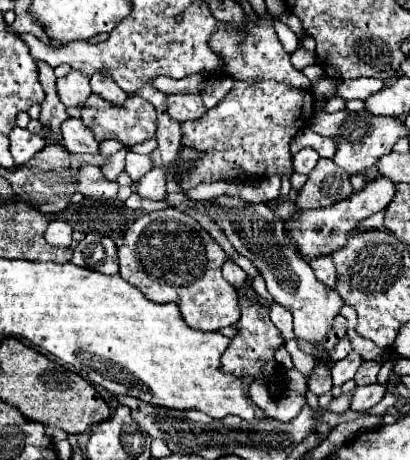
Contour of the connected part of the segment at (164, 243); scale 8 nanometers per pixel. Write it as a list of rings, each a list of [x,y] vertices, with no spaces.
[[[175,208],[157,210],[143,214],[125,234],[123,244],[119,246],[119,264],[121,264],[121,278],[129,284],[137,286],[149,300],[165,304],[177,302],[185,322],[203,332],[215,332],[225,326],[233,326],[237,318],[241,318],[239,308],[239,292],[221,276],[221,266],[225,262],[223,248],[193,220],[189,214],[183,214]]]

